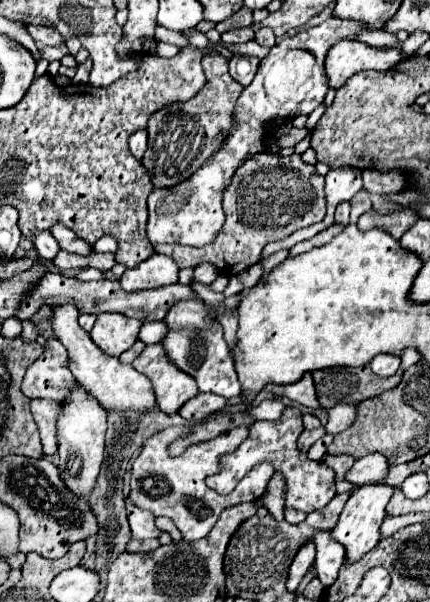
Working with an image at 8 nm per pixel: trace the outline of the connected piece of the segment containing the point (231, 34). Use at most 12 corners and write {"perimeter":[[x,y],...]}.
{"perimeter":[[236,28],[222,34],[224,44],[244,44],[254,40],[254,30]]}

